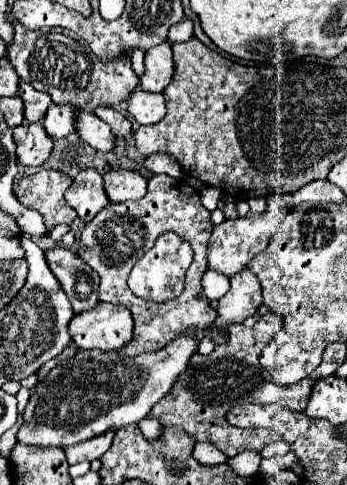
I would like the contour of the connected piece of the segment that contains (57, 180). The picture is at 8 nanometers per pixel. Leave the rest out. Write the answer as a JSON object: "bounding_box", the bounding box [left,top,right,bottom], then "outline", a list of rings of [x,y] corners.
{"bounding_box":[16,170,76,232],"outline":[[[40,170],[38,174],[20,180],[16,198],[22,206],[40,212],[50,232],[56,224],[70,224],[76,218],[76,210],[72,210],[64,200],[64,192],[70,184],[72,178],[64,172]]]}

